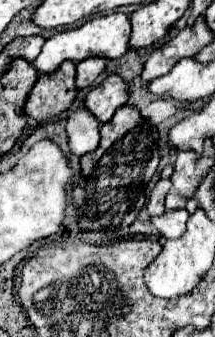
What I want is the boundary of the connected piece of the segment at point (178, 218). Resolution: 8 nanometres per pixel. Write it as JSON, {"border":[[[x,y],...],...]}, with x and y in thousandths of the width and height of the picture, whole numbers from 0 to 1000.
{"border":[[[814,620],[814,626],[767,626],[749,644],[702,644],[702,662],[767,709],[823,709],[860,685],[870,644],[879,632],[860,620]]]}

